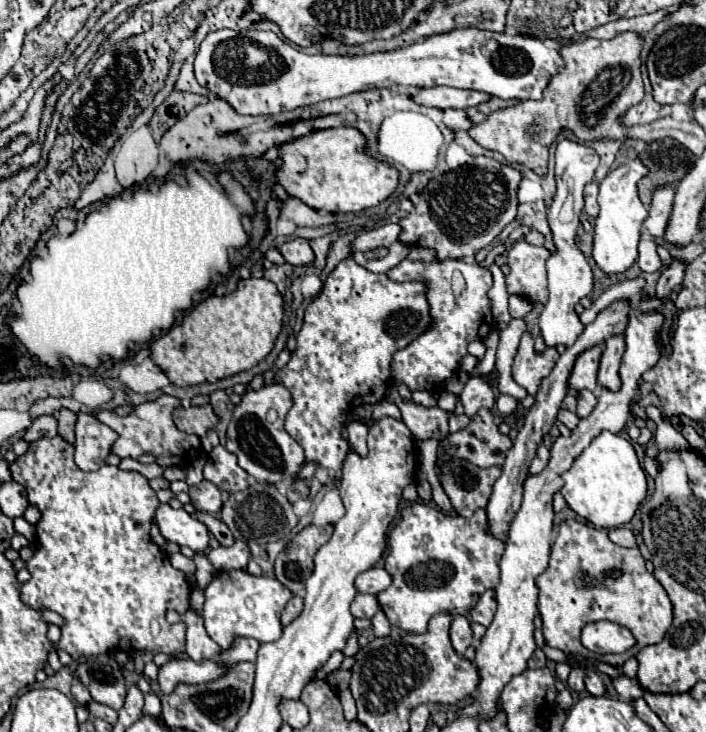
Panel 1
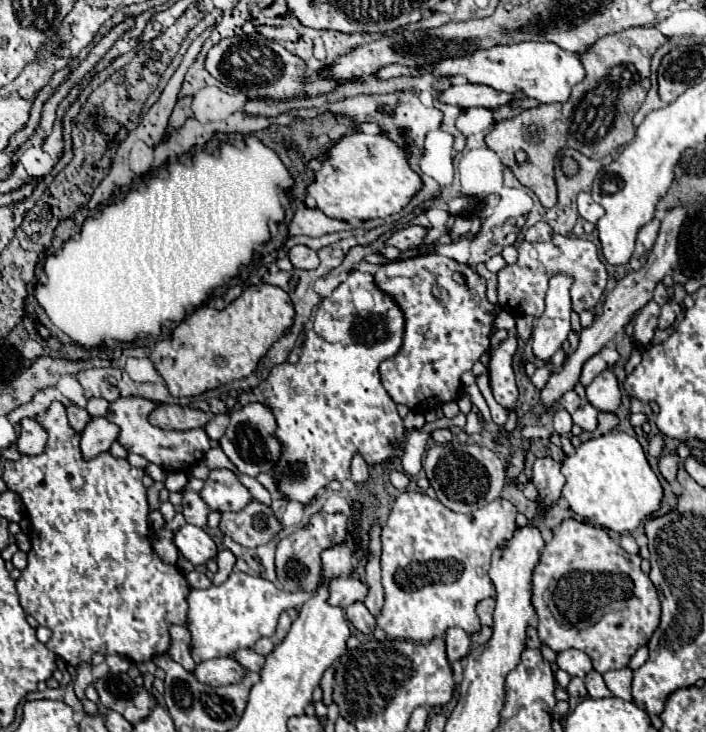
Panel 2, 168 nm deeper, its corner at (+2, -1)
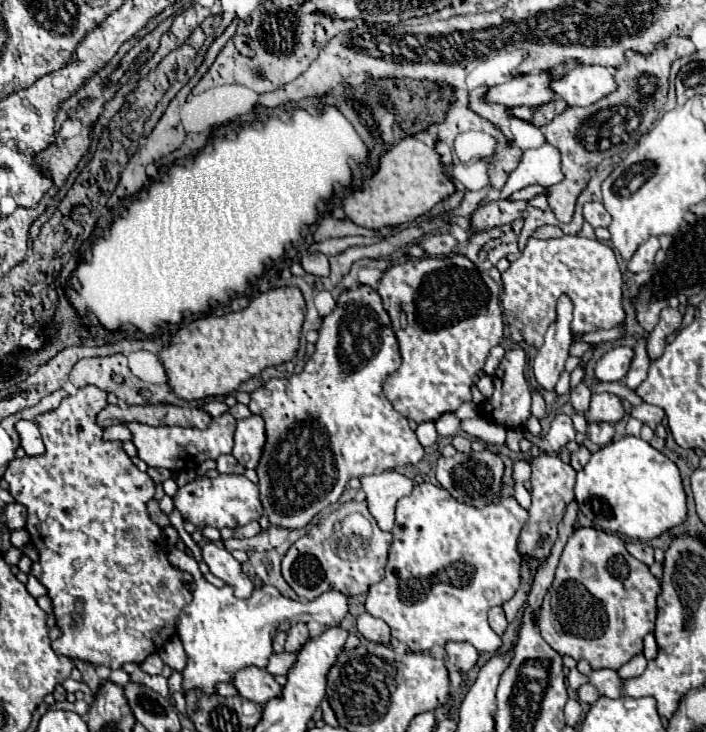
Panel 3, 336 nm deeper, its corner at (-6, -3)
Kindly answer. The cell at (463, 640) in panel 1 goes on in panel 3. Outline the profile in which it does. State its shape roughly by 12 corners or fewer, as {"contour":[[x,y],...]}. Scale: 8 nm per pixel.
{"contour":[[465,641],[445,645],[445,659],[459,671],[477,663],[477,649]]}

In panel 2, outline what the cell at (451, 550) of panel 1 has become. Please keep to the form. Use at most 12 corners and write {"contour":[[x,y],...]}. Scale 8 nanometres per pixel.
{"contour":[[401,493],[381,531],[377,625],[419,643],[479,631],[501,497],[461,515]]}

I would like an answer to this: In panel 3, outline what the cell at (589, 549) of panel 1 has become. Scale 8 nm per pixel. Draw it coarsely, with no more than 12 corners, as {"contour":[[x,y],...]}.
{"contour":[[577,529],[539,629],[621,669],[655,627],[659,581],[623,541]]}

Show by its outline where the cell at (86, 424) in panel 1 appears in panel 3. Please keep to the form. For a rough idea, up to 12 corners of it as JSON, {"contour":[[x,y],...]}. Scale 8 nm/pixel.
{"contour":[[111,425],[103,435],[107,441],[127,441],[133,435],[125,425]]}

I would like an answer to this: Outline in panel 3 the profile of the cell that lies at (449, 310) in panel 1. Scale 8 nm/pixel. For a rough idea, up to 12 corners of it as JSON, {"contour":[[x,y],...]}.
{"contour":[[465,255],[391,265],[379,297],[415,423],[471,401],[503,341],[499,285]]}

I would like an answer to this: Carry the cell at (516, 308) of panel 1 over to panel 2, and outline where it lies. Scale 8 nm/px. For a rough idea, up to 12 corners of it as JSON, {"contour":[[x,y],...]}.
{"contour":[[499,311],[495,319],[495,329],[513,329],[515,317],[505,311]]}

